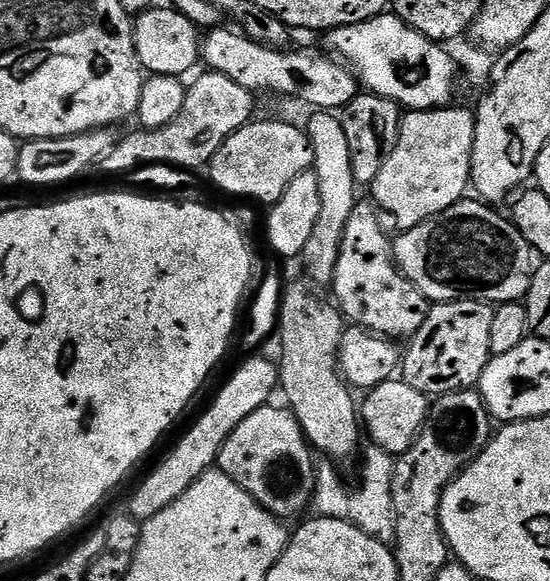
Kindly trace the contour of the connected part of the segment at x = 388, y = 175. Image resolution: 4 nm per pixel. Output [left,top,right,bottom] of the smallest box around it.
[372,108,475,230]

